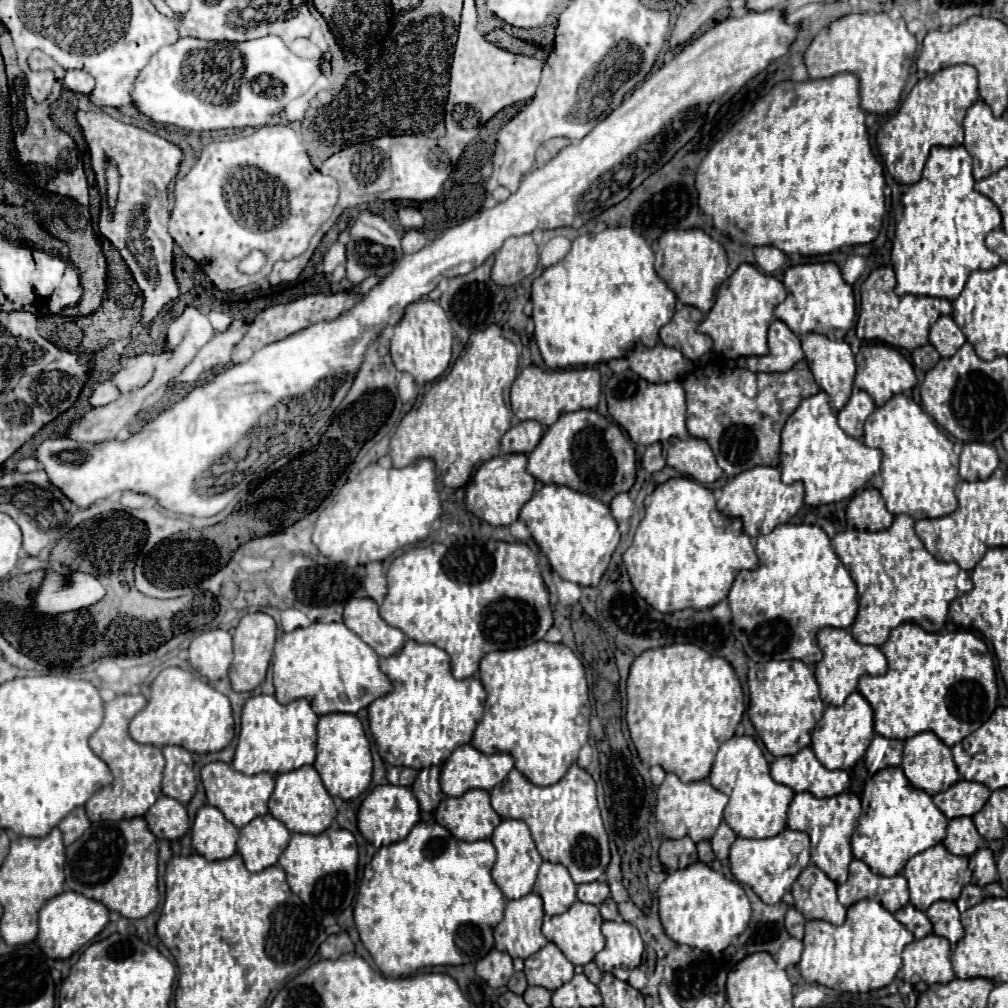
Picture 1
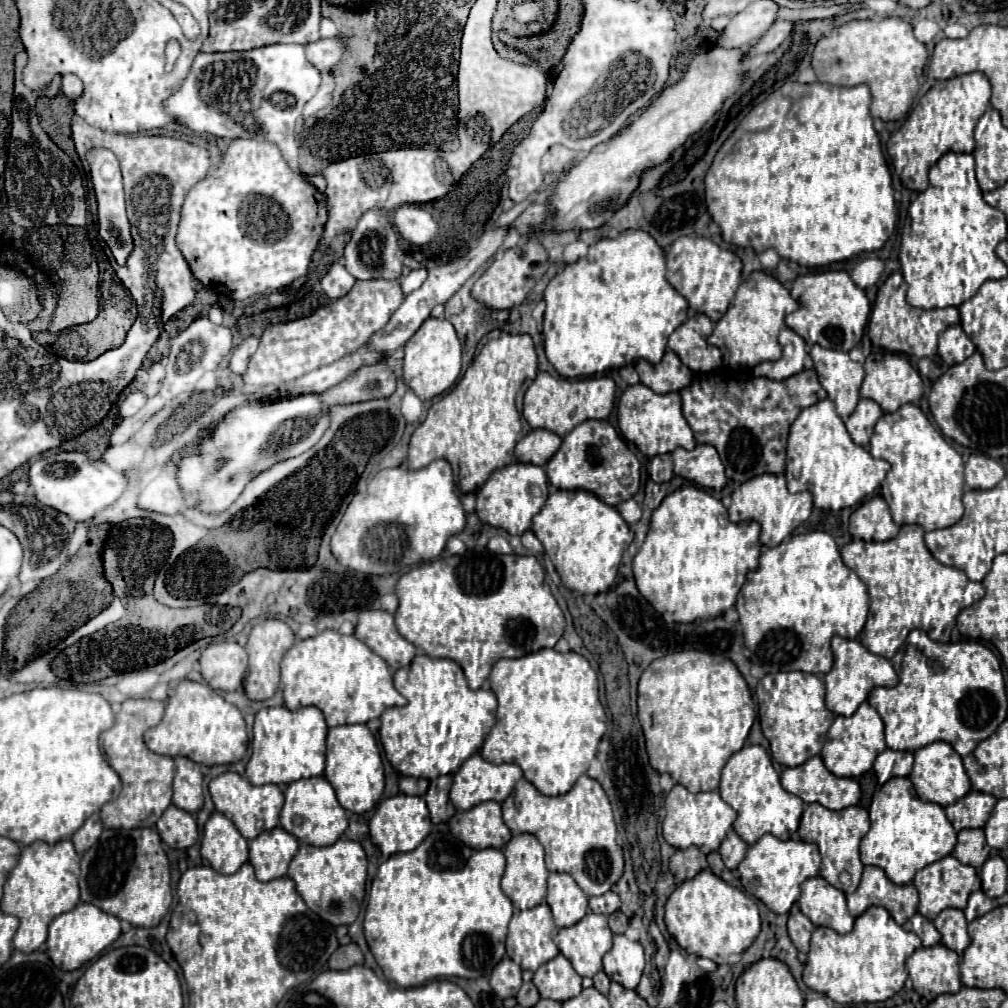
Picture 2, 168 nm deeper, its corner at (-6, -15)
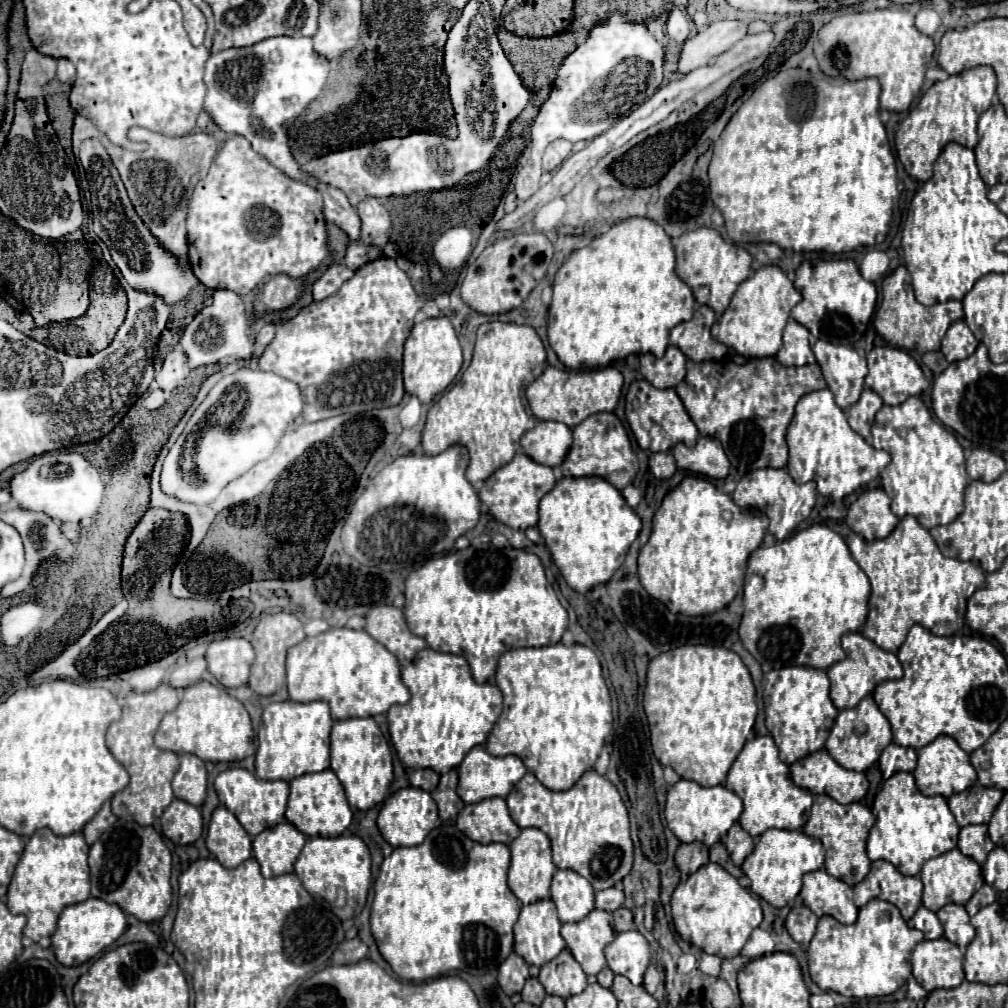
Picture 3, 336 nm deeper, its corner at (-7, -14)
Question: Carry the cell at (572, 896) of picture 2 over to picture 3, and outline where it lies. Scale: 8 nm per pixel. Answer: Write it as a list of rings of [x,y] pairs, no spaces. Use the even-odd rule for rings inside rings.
[[[556,870],[552,878],[552,900],[558,908],[560,922],[580,922],[594,908],[594,890],[574,870]]]

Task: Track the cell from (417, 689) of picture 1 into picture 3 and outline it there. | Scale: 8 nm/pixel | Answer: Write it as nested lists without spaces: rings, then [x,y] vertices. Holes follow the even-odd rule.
[[[432,648],[420,650],[420,654],[416,654],[416,658],[406,668],[402,668],[402,682],[408,686],[412,696],[404,706],[392,706],[388,710],[388,730],[400,762],[408,764],[406,768],[430,768],[436,770],[436,774],[458,768],[474,746],[486,742],[492,726],[502,712],[502,692],[498,686],[476,684],[468,662],[456,654],[436,652]]]

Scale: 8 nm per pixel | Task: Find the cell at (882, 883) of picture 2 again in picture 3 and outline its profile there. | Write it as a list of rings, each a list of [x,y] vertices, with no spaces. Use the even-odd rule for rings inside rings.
[[[876,860],[868,876],[854,886],[854,906],[862,908],[872,898],[892,902],[902,918],[910,920],[922,904],[922,882],[918,876],[902,876],[886,860]]]

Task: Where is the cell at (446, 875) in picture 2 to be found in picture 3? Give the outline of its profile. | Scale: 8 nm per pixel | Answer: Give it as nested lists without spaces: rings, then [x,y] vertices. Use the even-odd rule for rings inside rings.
[[[444,822],[442,826],[434,828],[428,834],[428,838],[418,846],[394,848],[394,852],[380,866],[380,874],[378,874],[376,882],[374,882],[374,902],[372,902],[372,908],[370,908],[370,928],[372,928],[372,936],[376,940],[376,946],[378,946],[380,954],[382,954],[382,958],[392,966],[392,970],[400,978],[416,980],[416,982],[436,978],[436,976],[442,976],[442,974],[452,972],[452,970],[462,970],[462,972],[468,972],[468,974],[496,974],[498,966],[512,952],[512,944],[514,944],[512,926],[516,924],[518,914],[520,914],[520,900],[512,894],[512,890],[506,884],[508,866],[510,866],[510,850],[508,850],[506,844],[498,844],[498,842],[478,844],[478,842],[466,838],[452,822]]]

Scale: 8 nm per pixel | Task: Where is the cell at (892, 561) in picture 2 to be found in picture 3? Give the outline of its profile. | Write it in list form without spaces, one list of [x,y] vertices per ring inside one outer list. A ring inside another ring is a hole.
[[[912,516],[902,518],[900,524],[894,528],[894,532],[882,540],[868,542],[858,534],[850,534],[846,538],[846,544],[850,548],[852,558],[858,562],[858,566],[864,570],[864,574],[868,576],[868,580],[872,584],[872,596],[870,596],[870,604],[868,604],[870,612],[868,612],[868,620],[864,624],[862,634],[868,640],[876,642],[876,646],[880,646],[882,650],[888,650],[888,652],[898,652],[908,630],[914,624],[928,628],[936,636],[952,636],[956,630],[960,630],[964,626],[964,612],[966,612],[968,598],[976,590],[982,590],[986,586],[986,582],[984,582],[986,574],[978,564],[960,562],[960,560],[942,556],[936,542],[928,534],[928,530],[922,528],[916,522],[916,518],[912,518]]]

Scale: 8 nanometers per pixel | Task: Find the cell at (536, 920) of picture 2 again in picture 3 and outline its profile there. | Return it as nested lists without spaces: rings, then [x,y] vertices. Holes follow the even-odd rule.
[[[552,900],[522,906],[514,926],[514,952],[528,964],[544,966],[566,948],[560,936],[560,920]]]

